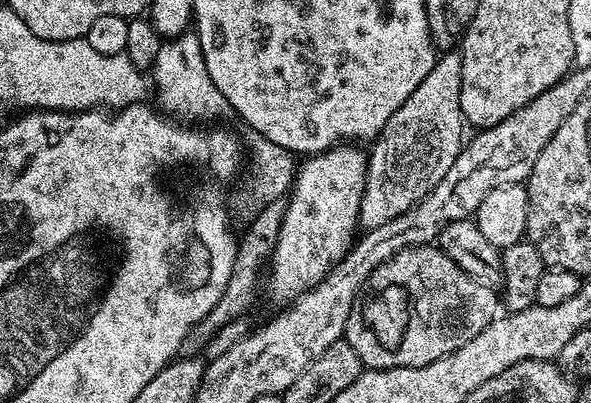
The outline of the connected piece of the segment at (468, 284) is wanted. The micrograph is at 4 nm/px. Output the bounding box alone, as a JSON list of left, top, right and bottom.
[373,245,495,367]

